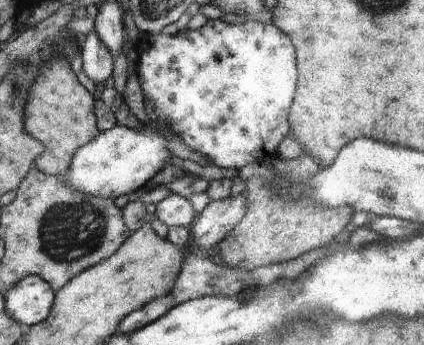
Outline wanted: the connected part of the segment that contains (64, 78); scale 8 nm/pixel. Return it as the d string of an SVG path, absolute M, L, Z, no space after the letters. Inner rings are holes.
M62 55L56 60L44 63L40 76L36 78L35 86L31 91L31 98L27 109L27 128L36 139L40 139L47 146L47 152L37 161L36 166L46 174L64 177L72 168L76 153L83 146L100 138L100 114L96 114L95 95L82 84L79 74L74 70L71 60Z

